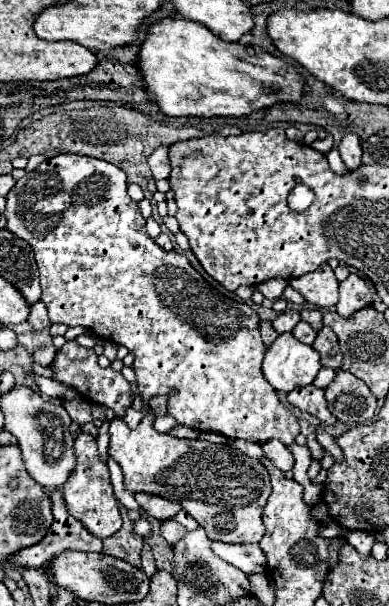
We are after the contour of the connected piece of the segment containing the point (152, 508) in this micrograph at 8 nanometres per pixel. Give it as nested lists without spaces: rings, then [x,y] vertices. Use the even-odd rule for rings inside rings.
[[[134,494],[134,498],[144,508],[146,514],[150,514],[150,516],[154,516],[158,520],[174,518],[182,510],[180,502],[172,502],[172,500],[154,496],[154,494]]]

